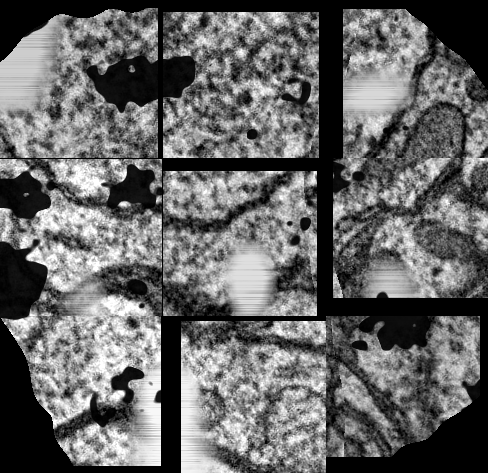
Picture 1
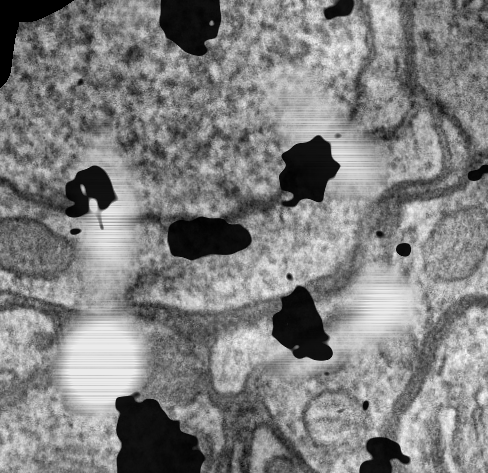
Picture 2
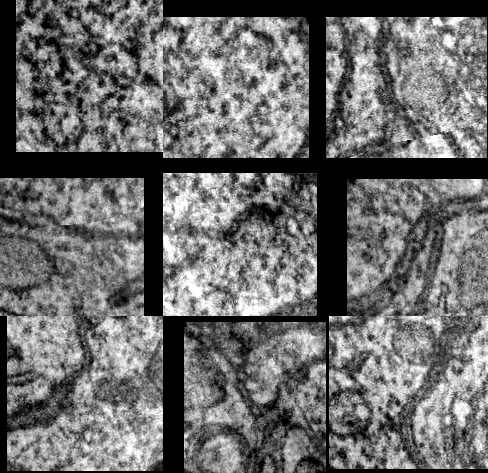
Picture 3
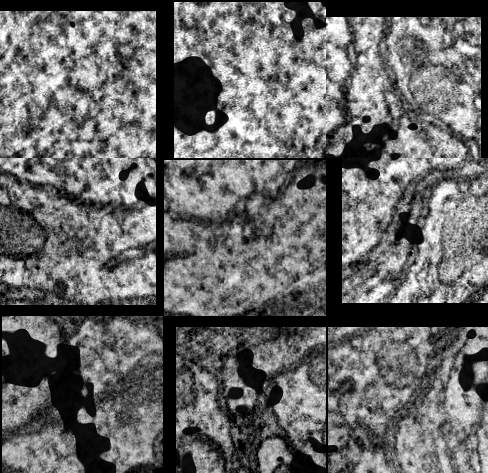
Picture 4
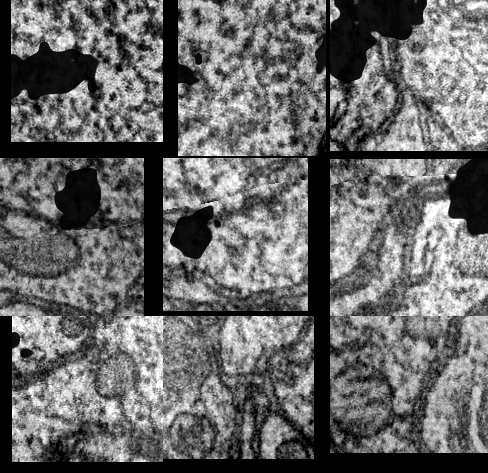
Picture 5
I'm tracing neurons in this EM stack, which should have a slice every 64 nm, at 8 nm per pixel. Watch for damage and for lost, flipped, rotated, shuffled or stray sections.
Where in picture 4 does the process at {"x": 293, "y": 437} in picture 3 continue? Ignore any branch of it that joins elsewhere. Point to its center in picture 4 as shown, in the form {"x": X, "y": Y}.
{"x": 274, "y": 452}

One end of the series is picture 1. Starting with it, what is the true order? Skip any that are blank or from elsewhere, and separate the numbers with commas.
1, 5, 2, 3, 4

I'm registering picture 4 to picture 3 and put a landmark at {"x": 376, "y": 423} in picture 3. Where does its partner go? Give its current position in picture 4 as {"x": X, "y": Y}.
{"x": 361, "y": 442}

